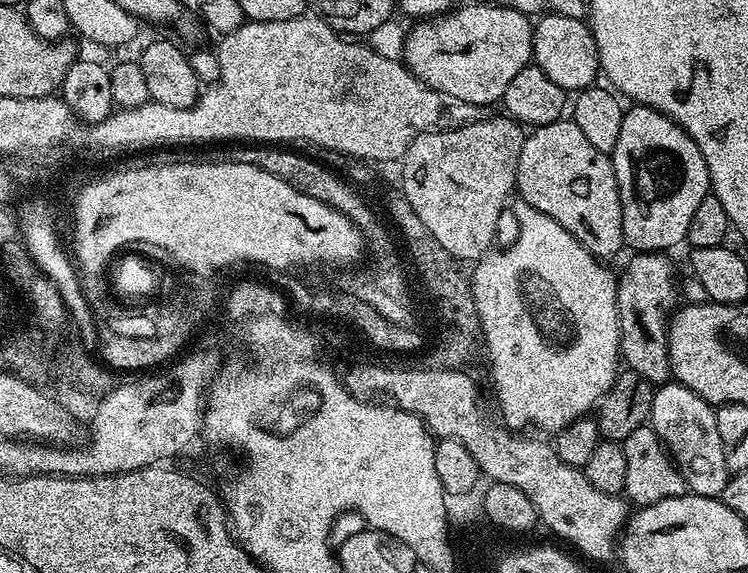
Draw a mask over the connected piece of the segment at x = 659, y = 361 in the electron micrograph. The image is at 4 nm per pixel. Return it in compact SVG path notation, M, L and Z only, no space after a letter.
M642 252L633 255L633 260L619 273L616 282L618 294L618 322L620 323L620 359L627 371L637 372L641 381L659 386L669 379L668 366L668 322L670 313L677 307L676 284L672 279L676 276L676 268L667 259L667 255L658 252Z

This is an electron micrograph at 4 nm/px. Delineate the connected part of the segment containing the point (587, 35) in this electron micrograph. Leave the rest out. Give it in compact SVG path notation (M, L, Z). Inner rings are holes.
M551 14L541 15L532 29L532 58L535 67L540 68L542 74L550 78L550 82L562 86L569 94L593 87L601 75L600 55L592 37L591 27L578 18Z

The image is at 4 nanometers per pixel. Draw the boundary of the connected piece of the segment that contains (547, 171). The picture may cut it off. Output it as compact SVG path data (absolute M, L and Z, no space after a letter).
M561 118L541 128L531 129L525 135L522 154L518 158L515 191L519 199L534 206L534 210L542 210L542 214L554 218L558 226L562 226L570 235L578 238L578 242L582 242L582 246L586 246L590 254L609 258L608 256L614 255L619 248L625 247L622 202L611 155L596 149L570 118Z

